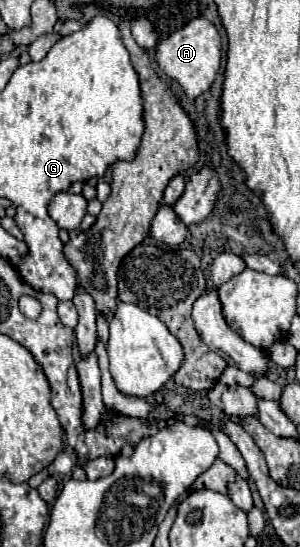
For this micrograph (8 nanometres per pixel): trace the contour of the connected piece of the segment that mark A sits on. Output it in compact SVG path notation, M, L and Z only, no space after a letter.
M195 17L183 29L173 33L171 37L159 41L155 57L159 61L159 67L183 87L187 97L193 99L193 97L199 97L201 93L205 93L219 73L221 35L211 21L207 21L205 17Z

